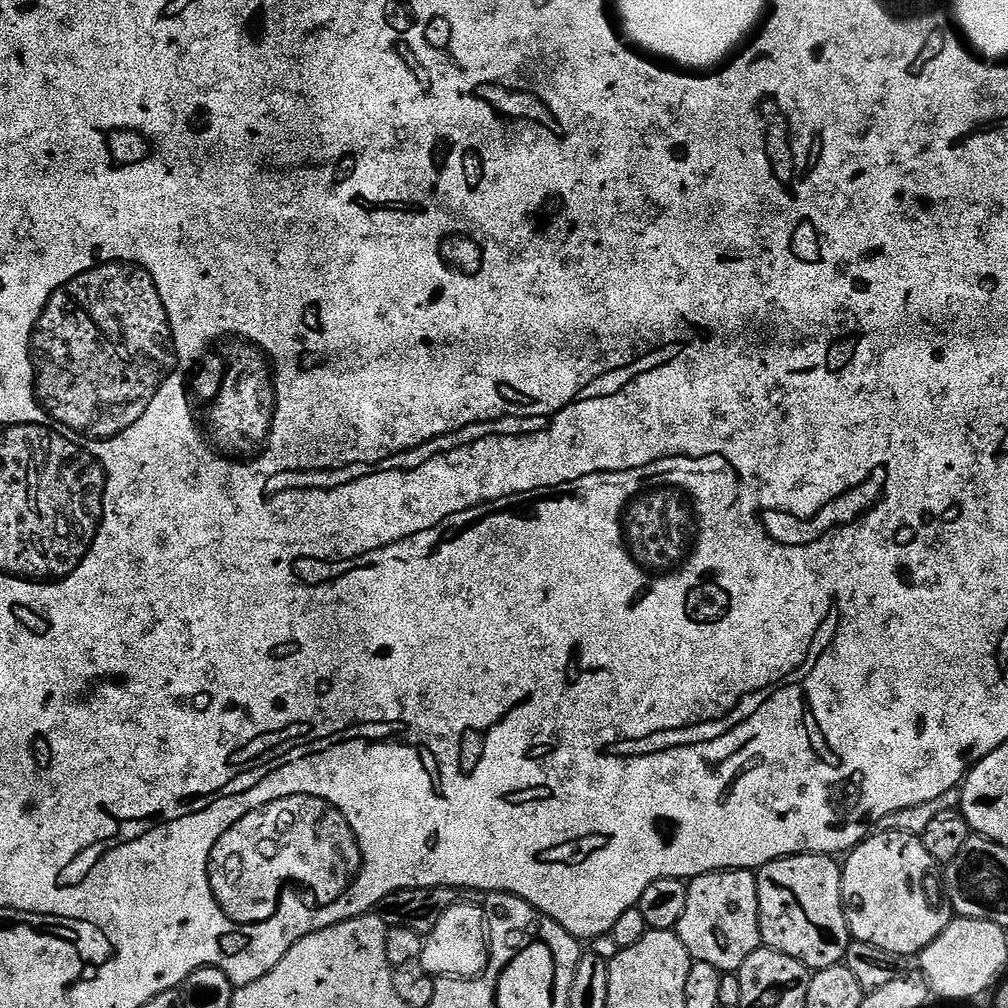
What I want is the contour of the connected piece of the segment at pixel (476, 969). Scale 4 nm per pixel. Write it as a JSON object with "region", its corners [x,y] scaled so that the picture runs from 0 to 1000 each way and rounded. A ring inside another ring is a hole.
{"region":[[[457,895],[454,899],[446,899],[441,907],[436,911],[431,923],[419,934],[416,961],[429,968],[428,970],[471,971],[484,960],[486,937],[483,932],[483,909],[477,898]]]}

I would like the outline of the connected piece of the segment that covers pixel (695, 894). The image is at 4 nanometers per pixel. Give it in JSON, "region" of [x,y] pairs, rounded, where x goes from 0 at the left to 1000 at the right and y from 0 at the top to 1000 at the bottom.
{"region":[[[746,863],[701,865],[682,874],[681,903],[670,926],[689,954],[704,954],[716,966],[733,965],[736,954],[755,940],[752,879]]]}

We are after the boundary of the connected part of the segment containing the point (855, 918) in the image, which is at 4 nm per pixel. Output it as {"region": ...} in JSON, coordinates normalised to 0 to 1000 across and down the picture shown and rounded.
{"region":[[[871,825],[850,837],[840,846],[841,854],[835,857],[833,870],[841,924],[845,933],[883,942],[883,946],[909,950],[942,916],[941,906],[932,905],[924,897],[920,883],[915,881],[927,854],[919,847],[912,828]]]}

